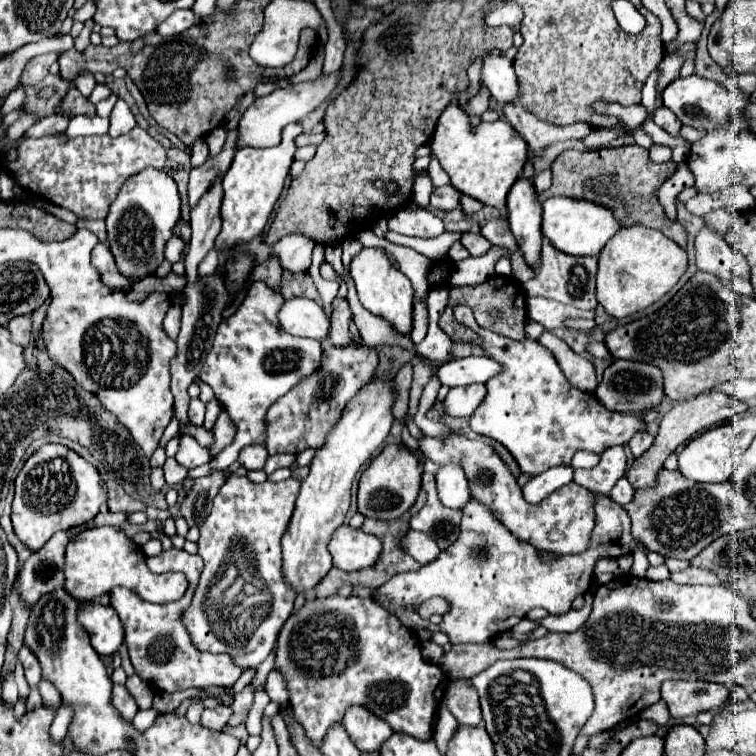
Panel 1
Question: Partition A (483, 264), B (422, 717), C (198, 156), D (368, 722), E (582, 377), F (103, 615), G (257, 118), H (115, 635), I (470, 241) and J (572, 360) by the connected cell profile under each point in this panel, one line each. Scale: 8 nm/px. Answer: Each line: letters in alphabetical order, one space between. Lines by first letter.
A
B
C
D
E J
F H
G
I

